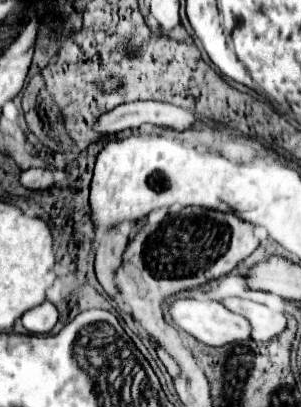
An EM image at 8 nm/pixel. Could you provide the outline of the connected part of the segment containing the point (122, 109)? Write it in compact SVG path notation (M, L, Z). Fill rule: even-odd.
M131 101L121 103L115 109L103 113L95 121L93 131L101 135L117 135L123 129L137 129L141 123L155 123L177 131L185 131L193 125L193 121L195 115L177 105L157 101Z

